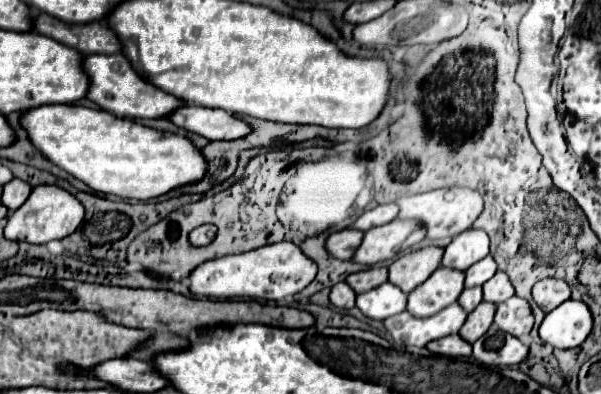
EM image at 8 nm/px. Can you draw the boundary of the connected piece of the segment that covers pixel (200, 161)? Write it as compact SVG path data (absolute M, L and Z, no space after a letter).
M55 104L33 108L23 114L21 122L31 142L53 164L85 182L95 192L145 202L175 188L195 184L207 174L207 160L187 136L153 130L105 110Z

